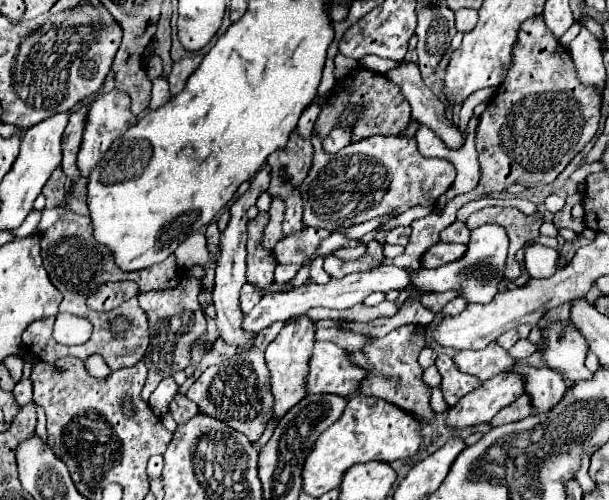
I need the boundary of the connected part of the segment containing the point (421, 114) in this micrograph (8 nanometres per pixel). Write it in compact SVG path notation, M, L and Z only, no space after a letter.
M401 61L385 75L401 89L403 97L409 101L411 117L415 121L421 121L423 125L431 127L445 141L449 149L459 149L463 145L463 137L459 135L457 127L445 119L445 105L423 83L417 63Z

